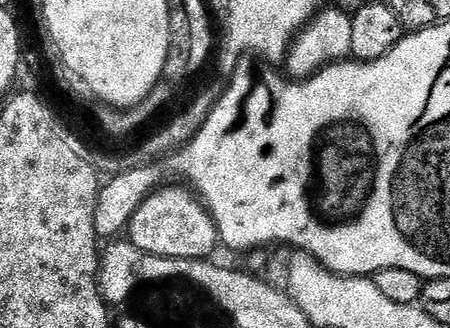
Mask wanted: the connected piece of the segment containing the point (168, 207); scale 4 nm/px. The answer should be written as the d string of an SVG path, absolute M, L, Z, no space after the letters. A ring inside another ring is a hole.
M183 185L166 186L149 194L148 199L136 209L126 227L127 241L142 252L163 258L211 259L220 242L212 215Z

